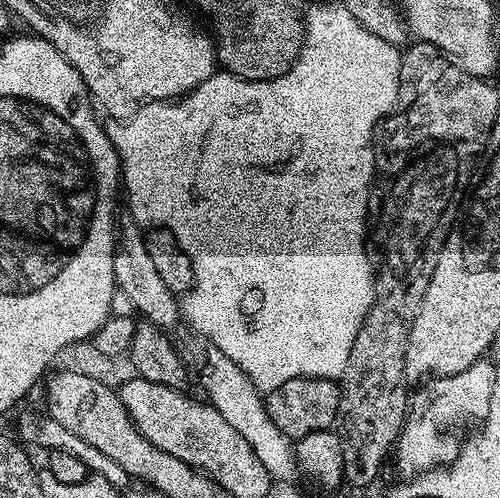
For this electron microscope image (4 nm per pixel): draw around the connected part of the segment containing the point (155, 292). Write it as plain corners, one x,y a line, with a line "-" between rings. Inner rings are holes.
126,219
123,225
121,222
120,228
117,230
114,238
112,271
116,289
128,295
134,309
133,312
139,318
150,321
163,331
170,331
174,324
179,324
179,298
172,291
168,291
167,285
161,281
156,266
152,264
152,258
148,256
143,226
133,220

